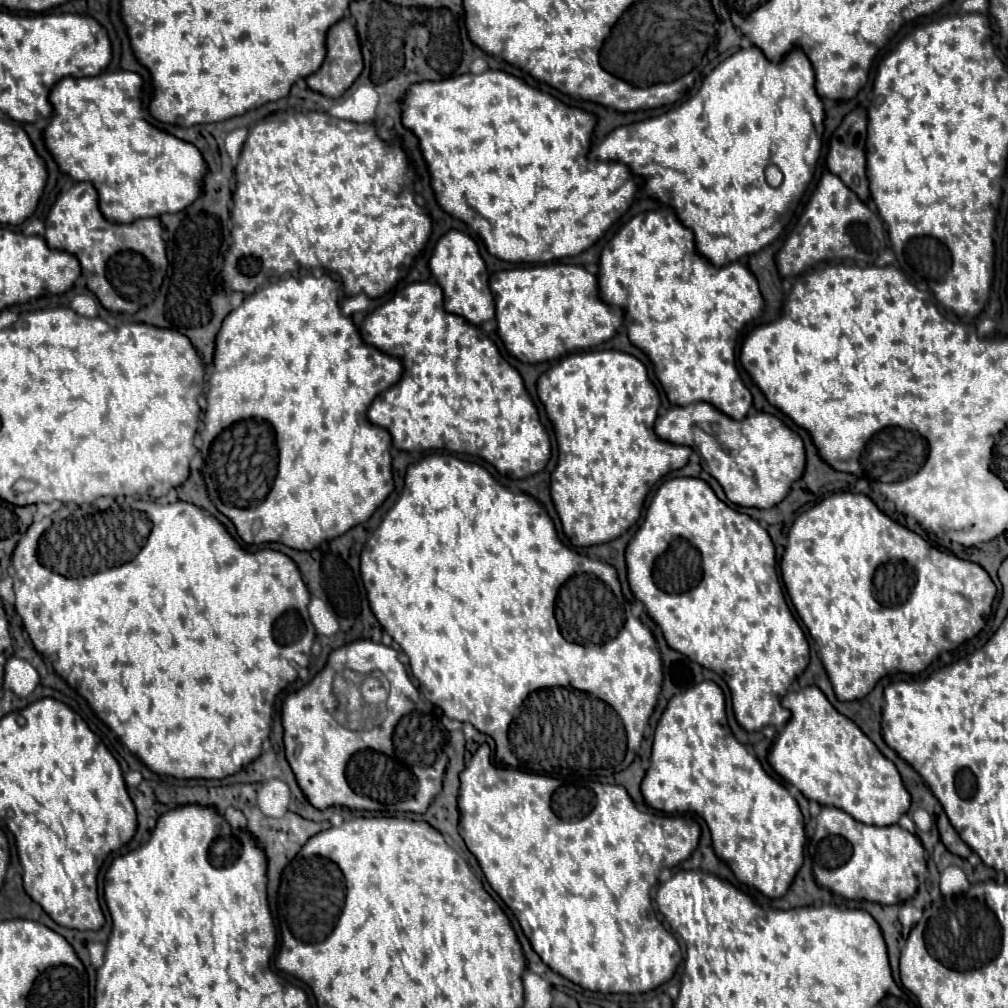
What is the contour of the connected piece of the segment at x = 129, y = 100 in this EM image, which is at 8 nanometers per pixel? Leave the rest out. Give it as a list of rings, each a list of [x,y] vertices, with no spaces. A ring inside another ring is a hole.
[[[132,71],[100,73],[96,77],[66,77],[50,93],[54,105],[54,119],[44,131],[46,147],[54,155],[62,171],[76,181],[92,181],[100,195],[100,211],[114,223],[132,223],[140,217],[160,217],[164,213],[178,213],[202,195],[202,179],[208,175],[208,165],[200,149],[182,141],[142,117],[142,77]]]

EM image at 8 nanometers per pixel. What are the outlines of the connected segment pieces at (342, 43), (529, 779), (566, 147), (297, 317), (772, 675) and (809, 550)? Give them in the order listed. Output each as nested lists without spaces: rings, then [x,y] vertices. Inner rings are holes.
[[[350,17],[338,21],[334,27],[330,27],[328,37],[326,37],[326,47],[328,47],[328,53],[326,53],[322,67],[316,73],[312,73],[310,77],[306,77],[306,83],[310,89],[336,99],[358,79],[358,75],[362,73],[362,67],[364,67],[358,35],[356,35],[356,29],[354,29],[354,23]]]
[[[484,743],[478,747],[474,753],[472,761],[466,765],[466,769],[460,773],[460,799],[458,799],[458,809],[460,809],[460,825],[458,831],[462,839],[466,841],[468,849],[472,855],[478,859],[488,883],[492,889],[504,899],[504,903],[512,909],[516,919],[520,921],[522,931],[530,939],[534,951],[542,957],[542,961],[552,967],[556,973],[564,975],[566,979],[578,983],[584,989],[590,991],[602,991],[602,993],[644,993],[650,989],[660,987],[668,979],[674,977],[678,961],[680,961],[680,945],[676,937],[658,921],[654,909],[652,909],[652,899],[650,899],[650,889],[656,885],[656,871],[660,871],[666,865],[678,865],[680,861],[688,859],[692,851],[698,847],[700,839],[700,823],[690,817],[690,815],[660,815],[660,813],[642,813],[636,809],[632,797],[622,785],[602,785],[602,783],[590,783],[590,785],[562,785],[562,781],[546,775],[530,775],[522,771],[514,771],[508,767],[496,767],[490,761],[490,747]]]
[[[488,69],[484,73],[466,73],[454,79],[442,79],[442,81],[422,81],[416,83],[414,87],[410,87],[410,91],[404,97],[404,111],[402,111],[402,121],[408,129],[412,129],[418,139],[420,139],[420,147],[424,153],[424,159],[428,161],[428,167],[432,171],[432,189],[436,193],[436,201],[438,205],[448,211],[450,215],[466,221],[484,241],[488,253],[492,253],[498,259],[504,261],[512,261],[512,263],[548,263],[554,259],[562,259],[562,257],[572,257],[578,255],[582,251],[586,251],[592,243],[596,243],[604,231],[624,215],[624,211],[628,211],[636,191],[640,189],[640,185],[644,183],[644,177],[638,177],[630,171],[630,167],[626,167],[624,163],[618,161],[600,161],[600,159],[590,159],[590,147],[592,147],[592,133],[596,127],[596,115],[578,109],[578,107],[570,107],[566,103],[562,103],[560,99],[556,99],[550,93],[544,93],[536,87],[530,87],[524,79],[514,77],[506,71],[496,71],[496,69]]]
[[[322,273],[320,277],[314,275],[304,275],[304,277],[286,277],[278,279],[276,283],[248,295],[244,303],[234,309],[222,323],[222,329],[216,339],[216,351],[214,351],[214,365],[216,371],[210,377],[210,389],[206,393],[208,407],[204,413],[204,429],[200,431],[202,437],[202,453],[208,463],[208,469],[216,469],[216,503],[218,509],[232,519],[236,525],[238,535],[246,543],[270,543],[270,541],[282,541],[288,547],[300,549],[300,551],[310,551],[318,547],[324,541],[330,541],[334,537],[344,535],[348,529],[354,525],[366,521],[380,505],[382,501],[392,493],[394,489],[394,479],[392,479],[392,437],[384,427],[378,427],[368,421],[368,407],[372,399],[382,393],[384,389],[392,387],[398,383],[402,377],[402,361],[398,357],[386,355],[378,351],[376,347],[368,345],[362,341],[354,321],[350,315],[344,315],[338,303],[338,281],[334,281],[328,273]],[[254,521],[262,521],[262,529],[258,535],[254,535],[252,525]]]
[[[674,477],[674,479],[664,481],[658,487],[658,491],[646,511],[644,523],[640,525],[634,539],[626,547],[626,565],[628,565],[628,583],[632,587],[632,593],[646,605],[648,615],[660,625],[668,645],[672,649],[680,651],[682,655],[686,655],[688,659],[692,659],[692,661],[700,663],[702,667],[712,669],[724,677],[724,681],[728,683],[728,687],[732,691],[732,705],[734,705],[734,713],[736,713],[738,723],[746,731],[760,731],[766,725],[774,725],[774,727],[786,725],[786,721],[790,719],[790,711],[782,707],[782,697],[786,695],[790,683],[796,677],[800,677],[802,671],[806,669],[806,665],[810,661],[810,649],[808,649],[808,641],[804,637],[804,631],[800,629],[800,625],[792,617],[788,603],[784,599],[784,593],[782,593],[782,587],[778,581],[778,573],[776,573],[776,549],[774,549],[774,543],[772,543],[768,531],[750,515],[738,513],[736,509],[732,509],[730,505],[720,501],[706,481],[696,479],[696,477]]]
[[[834,493],[804,511],[788,533],[780,567],[796,613],[816,641],[820,659],[840,701],[866,697],[888,673],[920,673],[942,651],[952,651],[978,635],[986,625],[986,615],[992,611],[998,591],[978,563],[932,547],[918,533],[884,515],[862,493]]]

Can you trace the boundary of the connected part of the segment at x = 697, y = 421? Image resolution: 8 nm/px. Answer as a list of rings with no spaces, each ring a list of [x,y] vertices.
[[[700,401],[686,407],[672,407],[660,415],[656,419],[656,435],[664,441],[692,447],[702,459],[702,469],[724,487],[732,503],[742,507],[770,509],[778,505],[806,469],[802,437],[770,413],[752,413],[736,421],[714,405]]]

